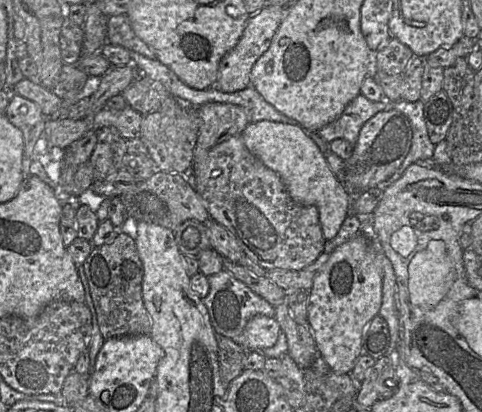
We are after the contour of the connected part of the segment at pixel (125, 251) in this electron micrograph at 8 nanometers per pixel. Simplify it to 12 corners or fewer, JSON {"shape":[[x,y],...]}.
{"shape":[[131,236],[94,247],[83,270],[105,340],[150,335]]}

